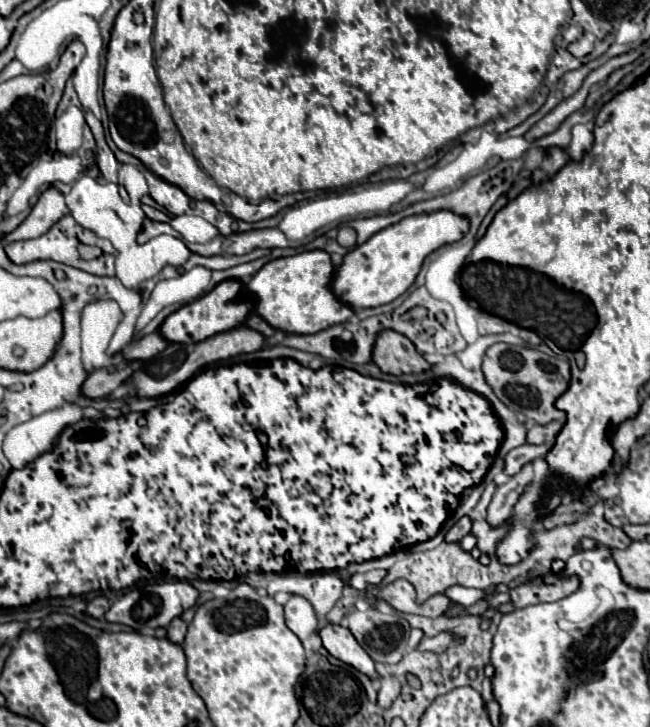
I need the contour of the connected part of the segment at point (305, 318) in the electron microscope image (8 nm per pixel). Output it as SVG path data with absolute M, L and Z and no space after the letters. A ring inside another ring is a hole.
M303 251L291 257L281 257L267 263L257 271L245 291L255 297L255 309L273 327L285 333L315 333L337 323L345 323L355 311L339 301L329 289L335 277L337 265L331 261L327 251Z

